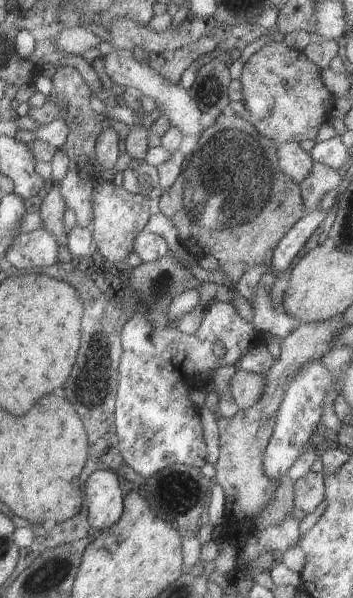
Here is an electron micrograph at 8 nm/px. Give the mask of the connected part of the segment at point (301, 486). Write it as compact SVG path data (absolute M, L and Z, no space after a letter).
M307 471L293 484L294 506L303 513L311 513L324 498L324 473Z

